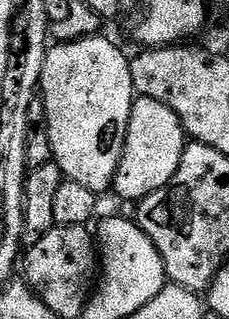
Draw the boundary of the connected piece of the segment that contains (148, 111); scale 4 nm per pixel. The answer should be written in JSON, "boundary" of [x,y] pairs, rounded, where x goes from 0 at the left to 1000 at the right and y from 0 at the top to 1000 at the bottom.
{"boundary":[[[585,304],[537,489],[493,555],[489,605],[511,605],[546,633],[594,639],[620,621],[659,614],[659,602],[716,596],[747,552],[782,539],[782,502],[799,502],[812,455],[817,423],[799,389],[782,364],[729,339],[729,326],[694,326],[694,313],[655,307]]]}

